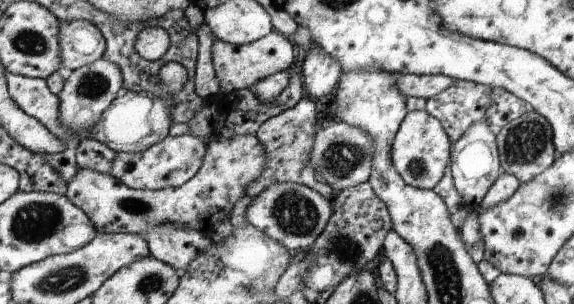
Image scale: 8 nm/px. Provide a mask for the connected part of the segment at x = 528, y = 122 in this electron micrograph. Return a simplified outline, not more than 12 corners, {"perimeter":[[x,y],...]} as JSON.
{"perimeter":[[530,108],[495,136],[520,184],[557,158],[551,126]]}

